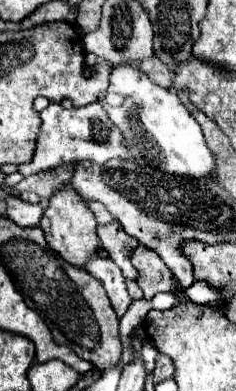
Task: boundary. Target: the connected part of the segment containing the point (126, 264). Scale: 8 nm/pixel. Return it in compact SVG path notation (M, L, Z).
M111 221L107 225L97 225L97 235L109 253L109 257L119 265L125 279L135 279L137 271L131 265L131 253L139 245L139 241L127 235L119 221Z

